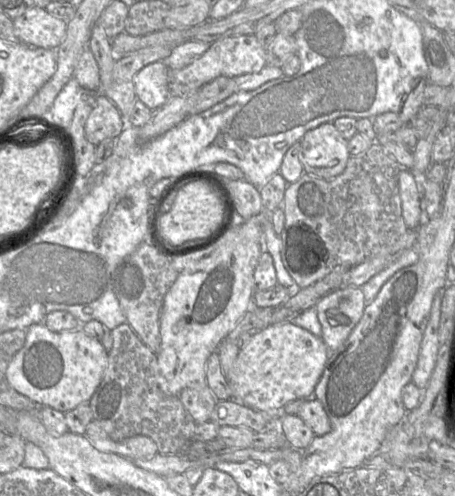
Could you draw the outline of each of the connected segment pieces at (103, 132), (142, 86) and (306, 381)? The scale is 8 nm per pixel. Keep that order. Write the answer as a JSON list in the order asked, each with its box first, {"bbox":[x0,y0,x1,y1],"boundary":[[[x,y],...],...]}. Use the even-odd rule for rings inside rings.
[{"bbox":[85,94,127,145],"boundary":[[[104,94],[96,100],[85,124],[85,137],[94,145],[109,138],[117,138],[127,124],[116,105]]]},{"bbox":[134,61,170,110],"boundary":[[[164,61],[143,67],[134,77],[137,98],[151,110],[162,107],[170,97],[169,68]]]},{"bbox":[228,322,329,413],"boundary":[[[293,322],[258,330],[240,349],[228,372],[231,396],[237,403],[262,413],[281,413],[286,404],[313,396],[328,357],[329,350],[322,339]]]}]

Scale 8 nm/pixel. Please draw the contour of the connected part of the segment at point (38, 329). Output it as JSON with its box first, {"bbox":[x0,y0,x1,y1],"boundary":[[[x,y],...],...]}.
{"bbox":[6,323,108,413],"boundary":[[[37,323],[27,328],[25,344],[9,362],[6,379],[13,389],[32,400],[37,407],[51,407],[65,413],[89,402],[105,375],[108,354],[101,340],[87,335],[82,329],[54,332],[43,323]]]}

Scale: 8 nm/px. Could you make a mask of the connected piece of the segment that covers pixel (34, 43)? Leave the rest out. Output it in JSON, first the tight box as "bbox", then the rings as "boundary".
{"bbox":[13,6,67,49],"boundary":[[[33,6],[13,20],[15,36],[32,47],[57,49],[64,41],[67,23]]]}

